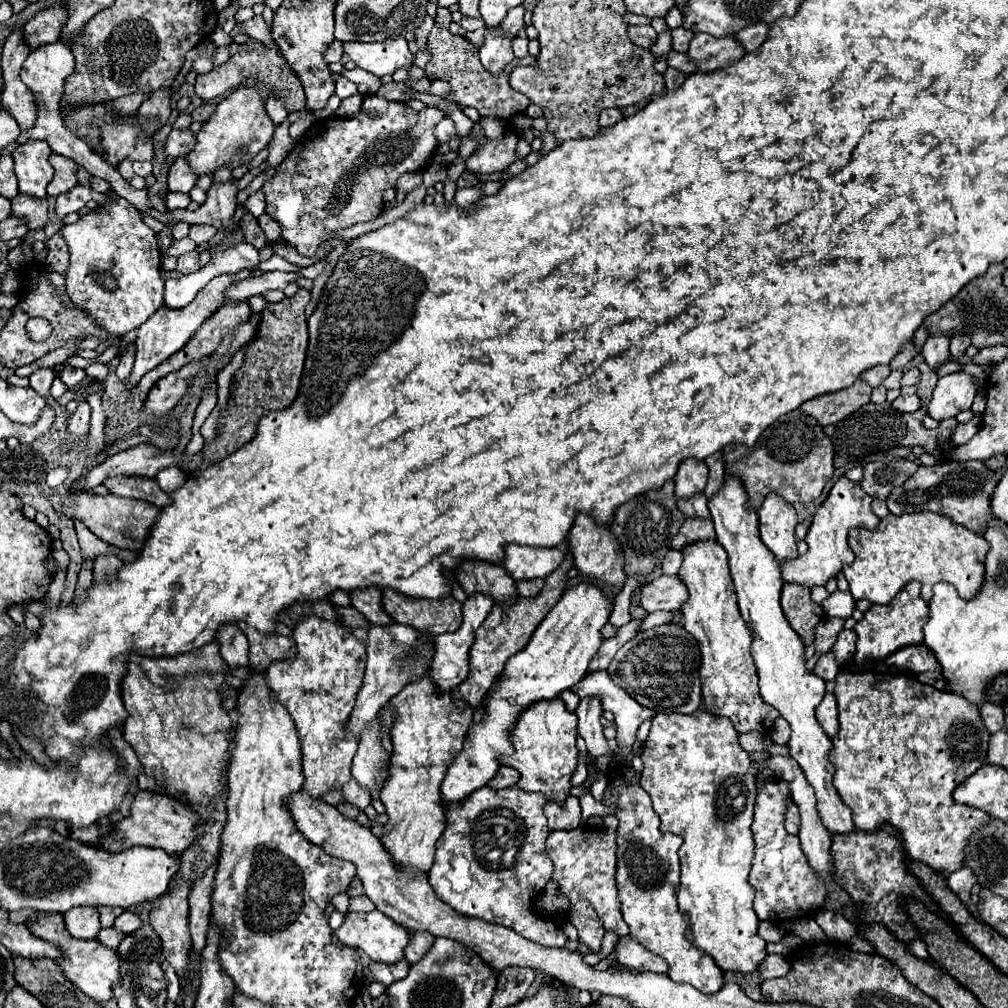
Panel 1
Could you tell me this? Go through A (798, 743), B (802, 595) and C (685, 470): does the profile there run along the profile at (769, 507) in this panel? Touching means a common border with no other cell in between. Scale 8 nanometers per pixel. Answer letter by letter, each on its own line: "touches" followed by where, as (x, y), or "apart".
A: touches (761, 539)
B: apart
C: apart

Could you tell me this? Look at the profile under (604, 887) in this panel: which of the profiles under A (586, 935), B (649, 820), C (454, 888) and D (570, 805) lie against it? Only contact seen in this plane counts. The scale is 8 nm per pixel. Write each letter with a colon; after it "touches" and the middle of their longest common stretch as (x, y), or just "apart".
A: touches (594, 910)
B: touches (617, 887)
C: touches (548, 855)
D: touches (564, 829)

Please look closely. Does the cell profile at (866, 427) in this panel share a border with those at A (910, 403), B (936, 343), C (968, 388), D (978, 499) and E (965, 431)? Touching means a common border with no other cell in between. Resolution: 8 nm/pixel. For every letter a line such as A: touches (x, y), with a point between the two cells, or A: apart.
A: touches (905, 411)
B: touches (928, 366)
C: touches (931, 395)
D: touches (945, 461)
E: touches (953, 435)

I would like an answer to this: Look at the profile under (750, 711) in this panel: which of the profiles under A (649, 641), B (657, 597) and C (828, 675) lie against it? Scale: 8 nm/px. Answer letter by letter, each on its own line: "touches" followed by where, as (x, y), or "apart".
A: touches (698, 670)
B: touches (686, 589)
C: apart

